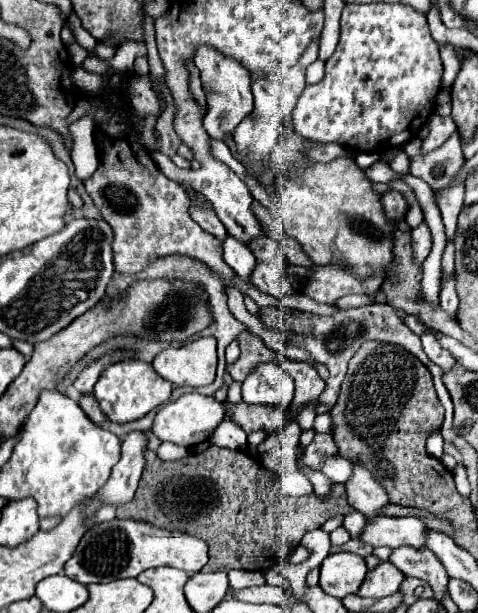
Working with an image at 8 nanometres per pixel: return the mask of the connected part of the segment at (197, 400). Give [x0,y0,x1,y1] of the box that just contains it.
[150,392,224,448]

